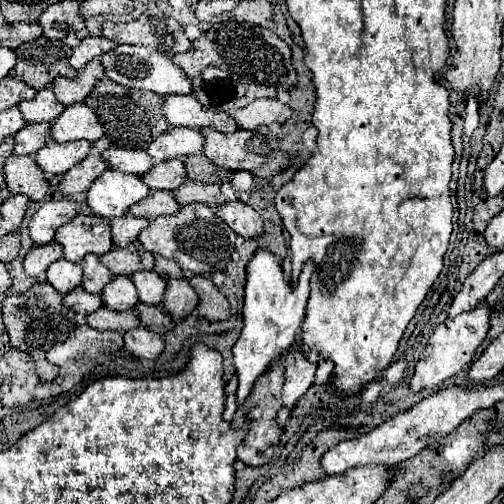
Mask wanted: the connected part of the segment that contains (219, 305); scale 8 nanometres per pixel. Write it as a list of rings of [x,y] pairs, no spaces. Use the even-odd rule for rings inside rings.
[[[192,276],[188,280],[196,294],[200,296],[198,312],[208,320],[226,320],[230,316],[228,298],[214,286],[214,282],[206,276]]]

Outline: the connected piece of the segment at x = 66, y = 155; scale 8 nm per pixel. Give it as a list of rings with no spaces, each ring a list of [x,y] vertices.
[[[86,140],[64,142],[64,144],[48,142],[44,148],[40,148],[34,154],[34,160],[44,172],[58,176],[58,174],[64,174],[74,164],[82,162],[86,158],[88,150],[90,150],[90,142],[86,142]]]

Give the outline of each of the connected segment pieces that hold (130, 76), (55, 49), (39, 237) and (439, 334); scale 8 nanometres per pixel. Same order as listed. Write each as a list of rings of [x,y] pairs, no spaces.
[[[120,44],[112,52],[106,52],[102,56],[102,66],[108,78],[112,78],[116,84],[126,88],[142,88],[142,90],[152,90],[156,94],[190,94],[192,92],[192,84],[188,76],[178,66],[174,66],[168,56],[164,56],[162,52],[154,48]]]
[[[40,36],[32,40],[32,44],[22,44],[16,50],[16,68],[12,74],[36,90],[50,84],[56,76],[76,78],[76,72],[72,72],[68,64],[70,52],[72,48],[66,40],[48,40]]]
[[[58,198],[58,200],[50,200],[46,202],[32,218],[28,224],[30,230],[30,238],[34,240],[34,244],[48,244],[54,240],[54,232],[64,226],[66,222],[70,222],[76,214],[80,212],[78,204],[66,198]]]
[[[480,304],[472,312],[464,312],[464,314],[456,316],[456,318],[452,318],[452,320],[442,322],[434,330],[434,334],[432,334],[432,338],[430,338],[430,342],[428,342],[424,354],[422,354],[422,358],[418,360],[418,364],[414,368],[414,376],[410,380],[410,390],[412,392],[420,392],[424,388],[434,390],[434,388],[440,388],[444,384],[444,380],[456,376],[472,360],[476,348],[486,338],[488,328],[490,328],[488,326],[488,308],[484,308],[484,304]]]

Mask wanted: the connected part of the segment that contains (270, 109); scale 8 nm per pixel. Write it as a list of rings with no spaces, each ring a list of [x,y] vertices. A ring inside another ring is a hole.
[[[260,98],[260,100],[250,102],[244,108],[230,110],[228,116],[238,124],[238,128],[254,130],[260,124],[274,124],[274,122],[282,124],[282,122],[286,122],[292,116],[292,110],[286,104],[278,102],[276,98],[272,98],[272,100]]]

